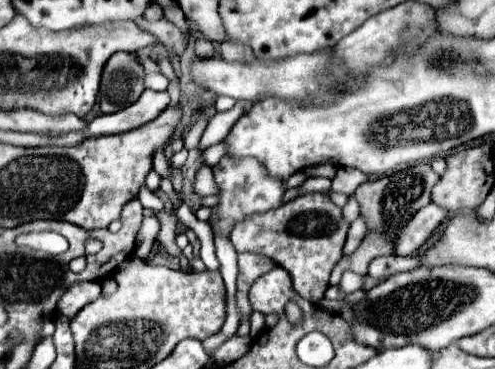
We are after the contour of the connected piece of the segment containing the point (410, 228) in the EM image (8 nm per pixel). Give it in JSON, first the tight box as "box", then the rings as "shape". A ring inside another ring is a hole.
{"box":[394,202,448,256],"shape":[[[432,202],[424,208],[420,208],[408,220],[408,224],[402,226],[398,230],[398,234],[394,236],[394,252],[398,256],[414,254],[426,242],[426,238],[432,234],[432,230],[444,222],[446,216],[448,214],[444,212],[444,208],[438,208]]]}

